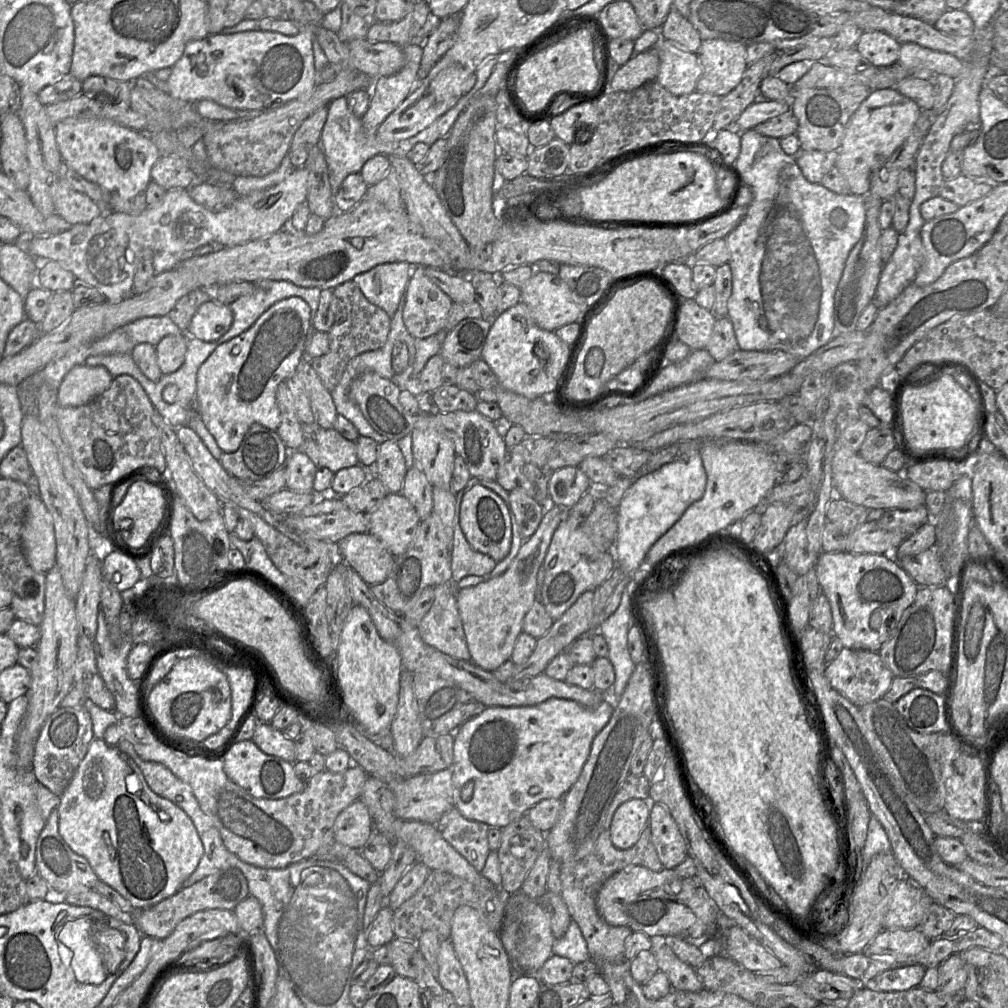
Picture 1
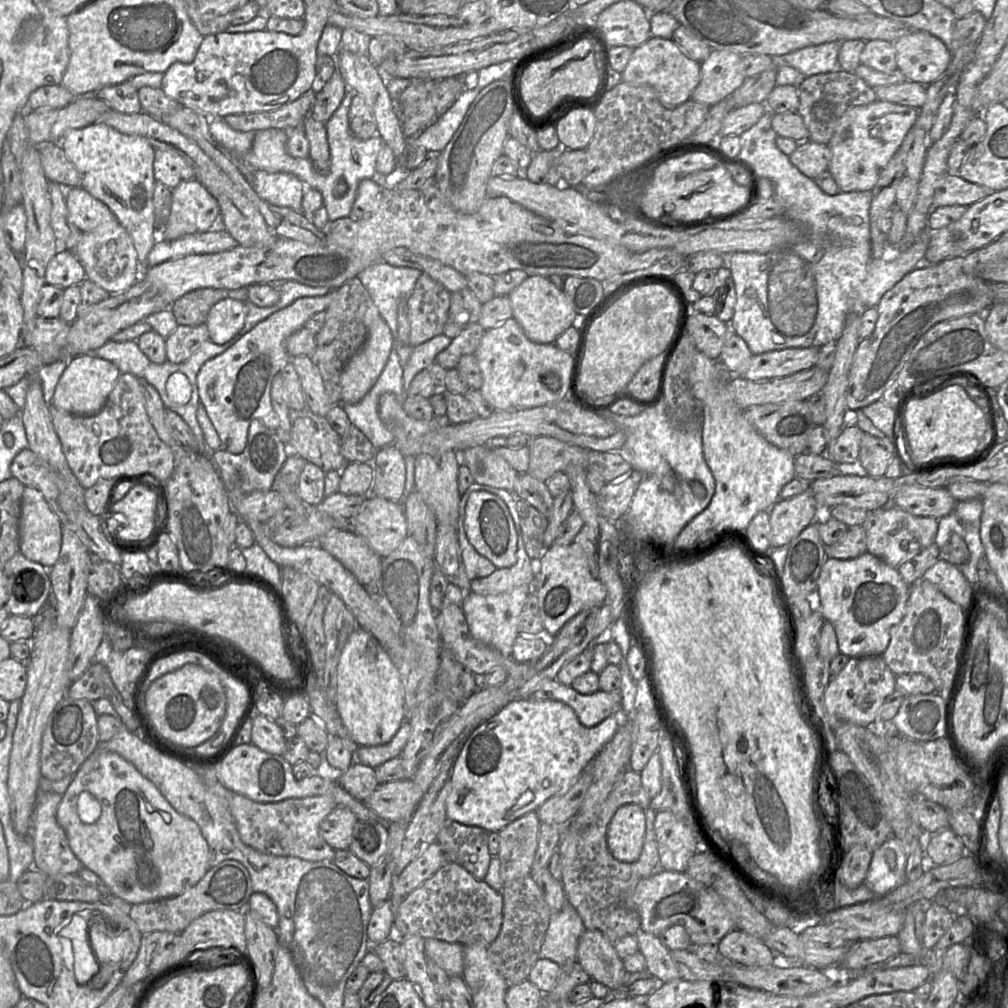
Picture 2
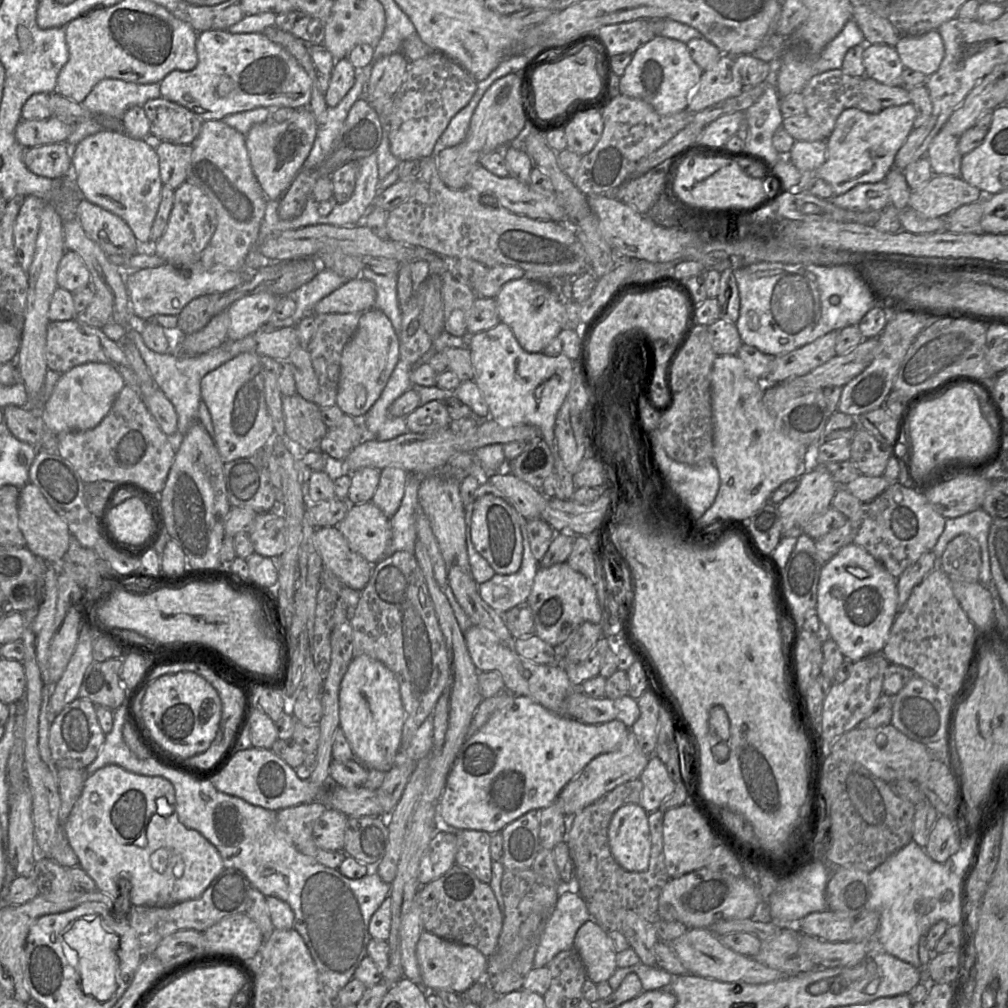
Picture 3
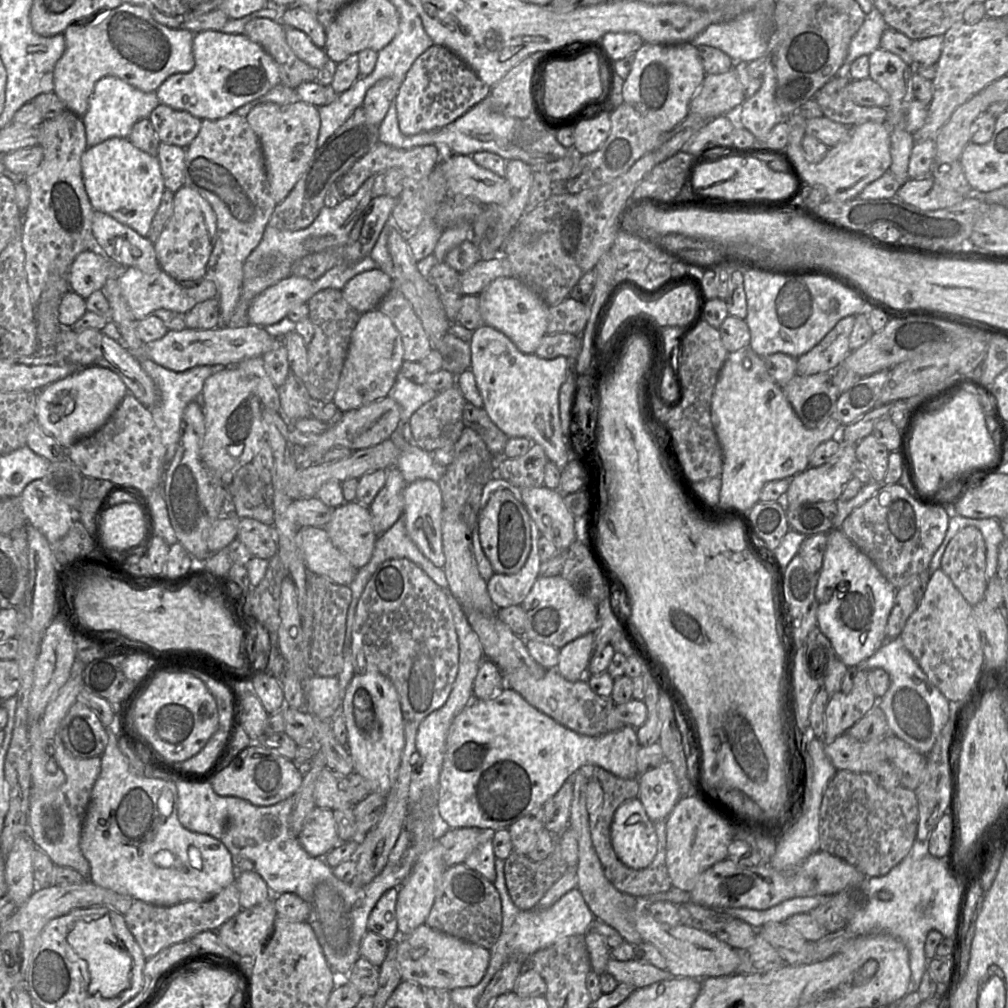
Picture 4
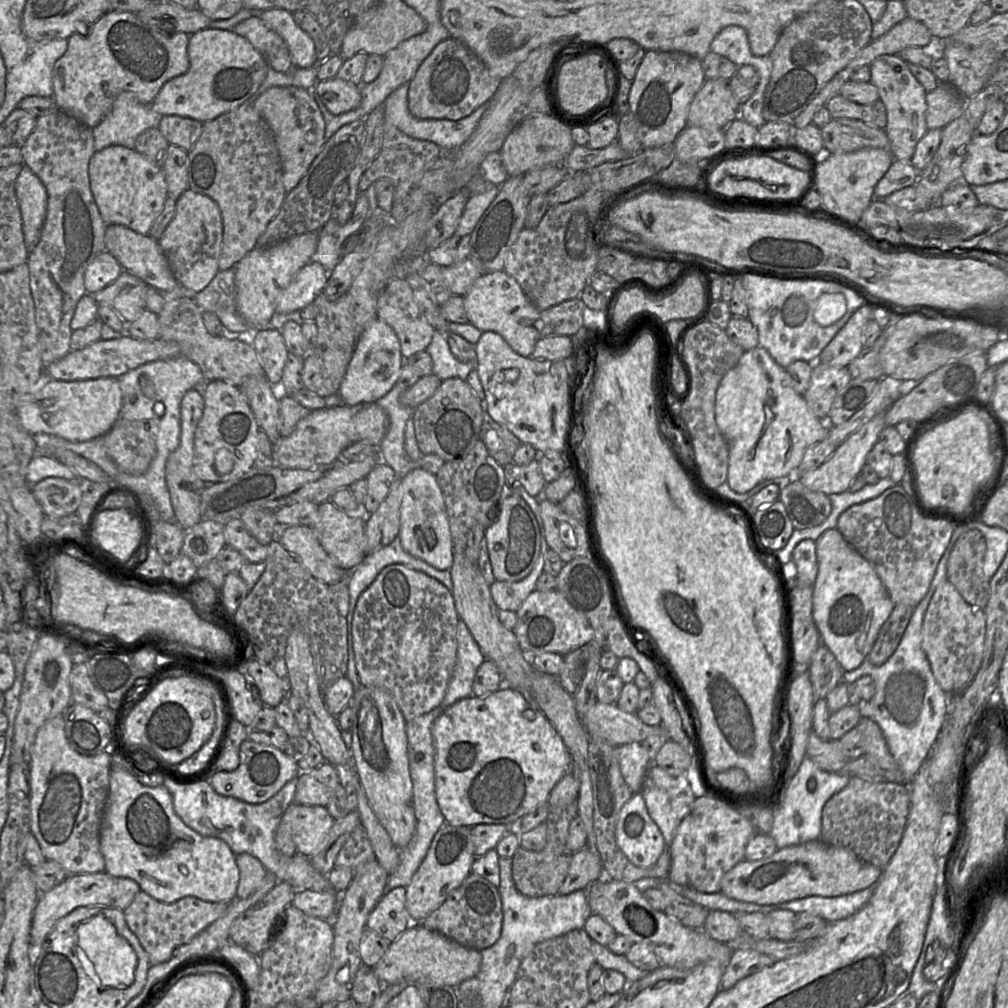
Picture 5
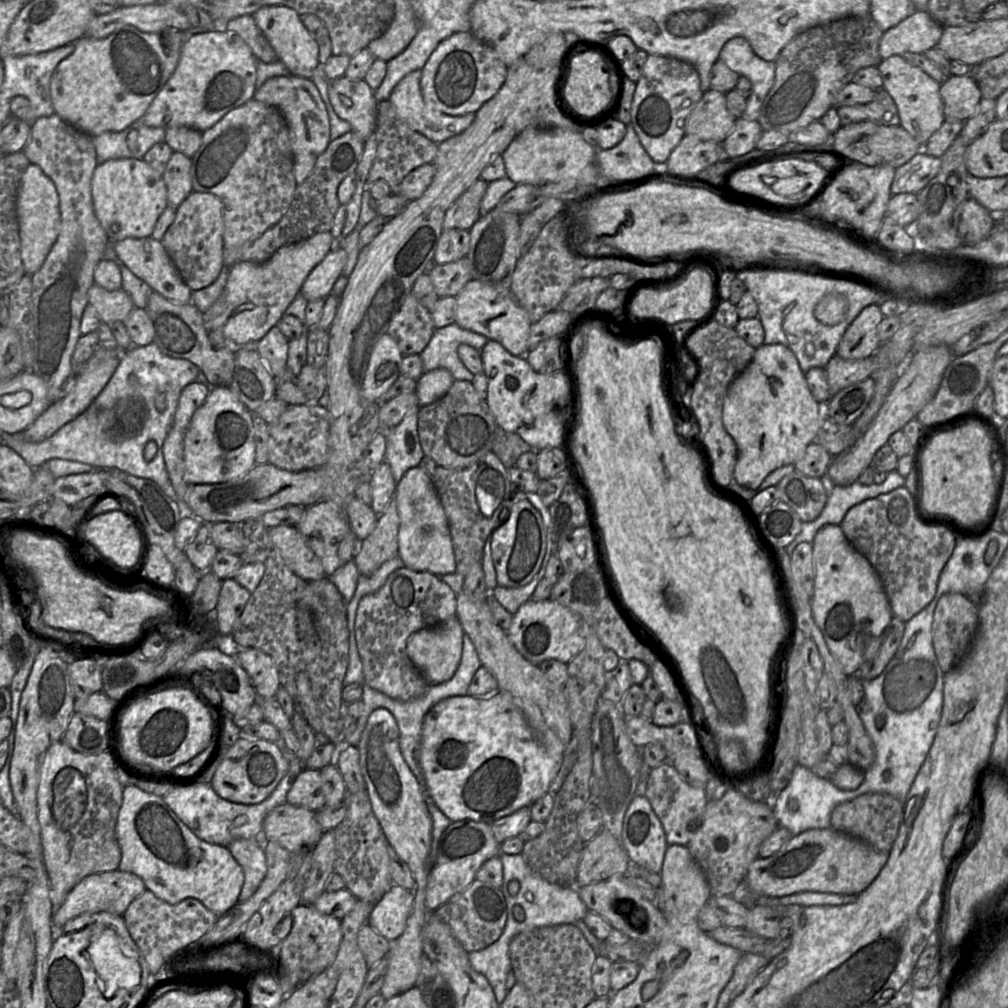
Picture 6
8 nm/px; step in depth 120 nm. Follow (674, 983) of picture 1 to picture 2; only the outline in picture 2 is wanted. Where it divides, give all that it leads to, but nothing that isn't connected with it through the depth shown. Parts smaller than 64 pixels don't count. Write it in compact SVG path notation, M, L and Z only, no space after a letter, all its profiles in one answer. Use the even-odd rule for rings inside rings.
M638 931L636 934L639 945L639 952L645 958L646 970L660 982L668 983L676 979L680 979L679 971L671 957L670 950L664 946L658 936Z

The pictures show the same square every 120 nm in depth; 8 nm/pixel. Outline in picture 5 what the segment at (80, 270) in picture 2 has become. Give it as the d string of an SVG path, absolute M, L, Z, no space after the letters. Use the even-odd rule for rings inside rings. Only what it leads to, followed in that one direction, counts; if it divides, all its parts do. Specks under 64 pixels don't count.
M108 251L99 253L87 266L84 274L86 294L104 289L113 283L122 273L123 268L117 259Z

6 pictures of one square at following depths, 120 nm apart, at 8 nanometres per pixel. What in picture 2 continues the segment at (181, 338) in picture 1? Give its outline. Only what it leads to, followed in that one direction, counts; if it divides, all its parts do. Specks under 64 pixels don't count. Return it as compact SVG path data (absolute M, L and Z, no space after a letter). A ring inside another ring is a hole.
M204 324L198 326L178 325L165 338L166 360L179 364L187 361L204 341L209 340L209 332Z

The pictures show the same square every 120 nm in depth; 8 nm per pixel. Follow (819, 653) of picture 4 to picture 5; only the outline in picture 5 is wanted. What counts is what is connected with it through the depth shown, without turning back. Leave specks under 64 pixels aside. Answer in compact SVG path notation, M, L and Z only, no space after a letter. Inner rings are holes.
M821 643L812 656L808 667L809 679L814 690L814 704L820 698L825 699L828 693L843 681L843 672L834 654L824 643Z

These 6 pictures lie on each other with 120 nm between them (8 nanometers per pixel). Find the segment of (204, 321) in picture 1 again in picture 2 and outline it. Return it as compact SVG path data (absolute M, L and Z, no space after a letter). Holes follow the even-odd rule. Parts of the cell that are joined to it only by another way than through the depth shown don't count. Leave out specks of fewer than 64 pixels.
M227 298L217 302L205 321L209 340L217 344L231 340L243 328L247 312L246 301Z

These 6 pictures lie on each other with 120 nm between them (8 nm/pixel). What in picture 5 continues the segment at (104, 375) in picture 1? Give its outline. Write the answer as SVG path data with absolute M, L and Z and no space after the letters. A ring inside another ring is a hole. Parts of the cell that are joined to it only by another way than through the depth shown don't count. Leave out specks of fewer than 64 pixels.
M117 378L80 381L45 379L33 393L20 398L17 414L22 428L36 437L58 436L85 442L104 436L119 419L123 393Z

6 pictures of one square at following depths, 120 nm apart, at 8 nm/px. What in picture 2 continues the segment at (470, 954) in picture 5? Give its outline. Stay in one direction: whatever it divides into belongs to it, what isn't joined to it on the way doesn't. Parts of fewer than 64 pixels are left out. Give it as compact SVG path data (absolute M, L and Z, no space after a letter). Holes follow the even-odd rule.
M434 938L425 939L424 951L427 959L435 962L450 976L462 976L464 968L464 946Z

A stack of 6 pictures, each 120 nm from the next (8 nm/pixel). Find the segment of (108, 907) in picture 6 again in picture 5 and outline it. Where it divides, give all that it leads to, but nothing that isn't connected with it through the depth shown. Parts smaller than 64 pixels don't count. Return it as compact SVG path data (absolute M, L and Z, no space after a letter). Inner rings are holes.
M105 871L69 875L64 881L51 890L41 893L38 898L33 912L30 932L32 955L36 958L37 951L40 951L40 947L56 923L76 908L86 906L103 906L114 907L124 911L130 906L140 891L140 886L134 880L114 877Z

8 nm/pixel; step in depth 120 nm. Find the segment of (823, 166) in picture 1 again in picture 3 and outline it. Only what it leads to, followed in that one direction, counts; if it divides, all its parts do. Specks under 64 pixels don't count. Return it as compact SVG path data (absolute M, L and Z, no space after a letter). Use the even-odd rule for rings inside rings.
M826 140L796 141L788 154L788 160L801 172L814 172L826 159Z

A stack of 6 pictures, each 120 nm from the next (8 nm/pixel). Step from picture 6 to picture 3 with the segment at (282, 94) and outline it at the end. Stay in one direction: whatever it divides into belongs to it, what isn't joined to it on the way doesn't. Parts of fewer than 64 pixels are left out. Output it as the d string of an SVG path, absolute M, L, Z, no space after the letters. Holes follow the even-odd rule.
M306 107L295 109L280 123L264 122L254 125L245 135L251 167L269 200L280 200L302 169L316 138L318 125Z

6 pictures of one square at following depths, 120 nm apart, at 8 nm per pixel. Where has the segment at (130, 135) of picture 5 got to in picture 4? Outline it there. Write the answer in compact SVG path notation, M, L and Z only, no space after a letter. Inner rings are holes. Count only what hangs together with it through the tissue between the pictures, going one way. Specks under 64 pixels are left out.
M114 76L101 78L95 84L87 112L82 117L88 147L114 137L128 138L133 125L141 119L149 118L159 104L156 92L143 92Z

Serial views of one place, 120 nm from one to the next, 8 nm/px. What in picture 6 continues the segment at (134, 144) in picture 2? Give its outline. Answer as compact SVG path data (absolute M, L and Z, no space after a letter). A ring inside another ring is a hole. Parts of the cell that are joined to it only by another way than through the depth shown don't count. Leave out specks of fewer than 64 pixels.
M111 159L98 164L92 177L94 212L111 242L151 237L160 215L168 206L167 188L161 174L144 159Z

